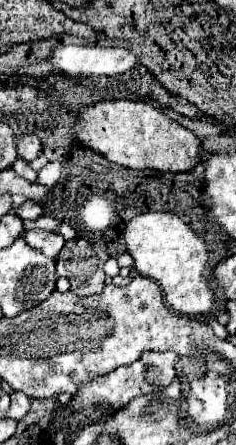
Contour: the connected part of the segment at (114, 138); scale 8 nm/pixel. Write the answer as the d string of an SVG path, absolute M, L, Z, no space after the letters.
M134 100L100 102L80 110L76 138L106 156L110 162L132 170L164 170L164 172L188 172L200 162L202 140L188 128L180 126L152 104Z

